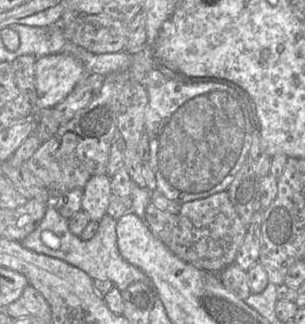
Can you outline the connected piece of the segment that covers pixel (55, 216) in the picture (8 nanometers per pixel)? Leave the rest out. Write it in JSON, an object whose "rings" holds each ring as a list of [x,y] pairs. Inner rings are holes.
{"rings":[[[48,206],[39,225],[20,242],[27,249],[61,259],[83,270],[94,280],[109,280],[121,291],[137,281],[147,279],[139,268],[121,256],[117,244],[117,220],[106,214],[98,224],[95,236],[83,240],[70,231],[67,218],[57,212],[53,206]]]}

